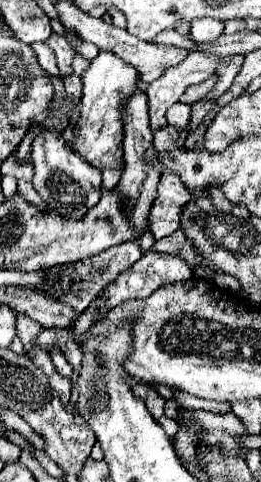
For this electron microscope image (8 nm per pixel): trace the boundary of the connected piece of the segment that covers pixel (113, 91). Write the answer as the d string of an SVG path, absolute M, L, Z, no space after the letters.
M99 52L95 60L91 60L89 68L81 76L83 80L83 98L81 98L81 116L79 126L73 126L73 150L81 154L91 166L103 168L119 168L123 170L123 118L121 108L125 100L131 96L139 76L137 70L123 62L113 52Z

